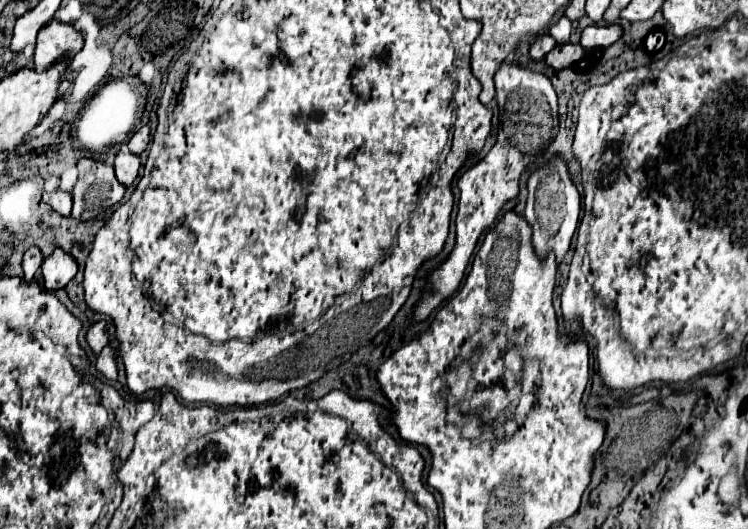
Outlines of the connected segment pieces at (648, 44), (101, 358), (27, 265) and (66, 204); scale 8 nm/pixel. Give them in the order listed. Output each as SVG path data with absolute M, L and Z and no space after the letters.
M657 30L657 32L649 32L647 36L645 36L645 52L647 54L655 54L655 52L659 52L663 46L661 46L661 42L665 40L665 34L661 32L661 30Z
M105 346L95 362L95 368L107 378L107 380L117 380L117 364L115 364L115 350Z
M29 248L25 254L23 254L23 262L21 262L21 266L23 266L23 278L29 282L29 280L33 280L33 276L35 276L35 272L39 270L39 266L41 266L41 262L43 262L43 256L41 256L41 250L37 250L37 248Z
M57 190L57 192L53 192L51 196L47 196L47 204L49 204L57 214L69 216L69 210L71 210L73 200L71 200L71 194L69 194L69 192Z

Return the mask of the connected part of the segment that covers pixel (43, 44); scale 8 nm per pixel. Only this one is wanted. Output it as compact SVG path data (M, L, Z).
M63 22L47 24L37 36L35 46L35 68L49 70L49 66L59 60L73 60L73 56L83 48L83 36L73 26Z

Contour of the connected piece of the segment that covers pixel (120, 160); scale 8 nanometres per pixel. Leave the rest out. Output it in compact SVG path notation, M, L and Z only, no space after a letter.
M119 152L119 154L115 156L113 168L115 168L117 180L119 180L125 188L129 188L129 186L133 184L133 180L137 178L137 172L139 172L139 156L127 154L127 152Z

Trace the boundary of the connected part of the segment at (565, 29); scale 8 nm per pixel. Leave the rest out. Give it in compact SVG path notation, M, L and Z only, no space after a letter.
M561 16L561 18L549 28L549 34L555 38L557 44L569 42L569 34L571 34L571 22L569 22L569 18Z

